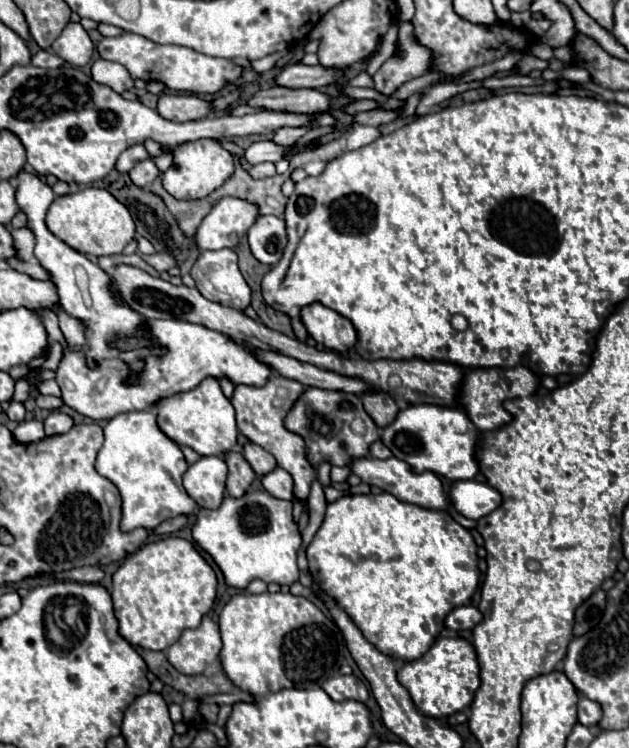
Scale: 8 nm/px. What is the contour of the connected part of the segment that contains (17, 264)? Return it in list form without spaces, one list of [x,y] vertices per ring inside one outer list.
[[[35,257],[29,262],[23,262],[17,258],[13,258],[8,259],[6,263],[19,272],[31,275],[34,279],[45,280],[50,277],[49,272],[39,264]]]

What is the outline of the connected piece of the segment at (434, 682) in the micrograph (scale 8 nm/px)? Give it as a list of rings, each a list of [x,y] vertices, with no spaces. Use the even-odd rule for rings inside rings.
[[[463,637],[437,639],[423,657],[419,657],[415,661],[405,661],[397,669],[397,679],[403,687],[407,687],[413,703],[417,705],[417,709],[423,715],[433,717],[433,719],[449,717],[449,715],[465,709],[473,701],[473,697],[481,685],[477,651]]]

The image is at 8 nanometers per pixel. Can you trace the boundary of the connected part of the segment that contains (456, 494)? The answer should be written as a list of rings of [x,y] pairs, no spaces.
[[[475,479],[455,481],[449,491],[449,497],[451,497],[455,511],[475,521],[489,515],[503,503],[503,497],[499,495],[497,489],[493,489],[487,483],[475,481]]]

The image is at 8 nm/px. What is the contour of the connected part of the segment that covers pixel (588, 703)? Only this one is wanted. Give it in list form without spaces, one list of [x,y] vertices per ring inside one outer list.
[[[581,697],[579,699],[579,723],[585,725],[585,727],[595,727],[599,725],[599,719],[603,717],[603,709],[599,707],[599,703],[587,699],[587,697]]]

